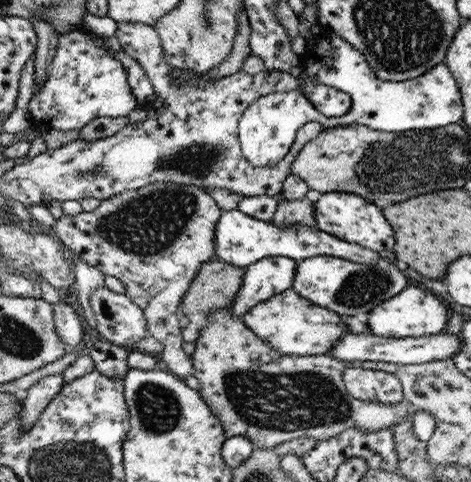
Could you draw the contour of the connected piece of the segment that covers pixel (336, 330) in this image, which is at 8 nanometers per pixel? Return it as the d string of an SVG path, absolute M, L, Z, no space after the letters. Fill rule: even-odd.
M292 287L251 307L242 317L245 325L273 350L283 355L327 355L332 347L349 332L343 317L326 307L301 297Z

